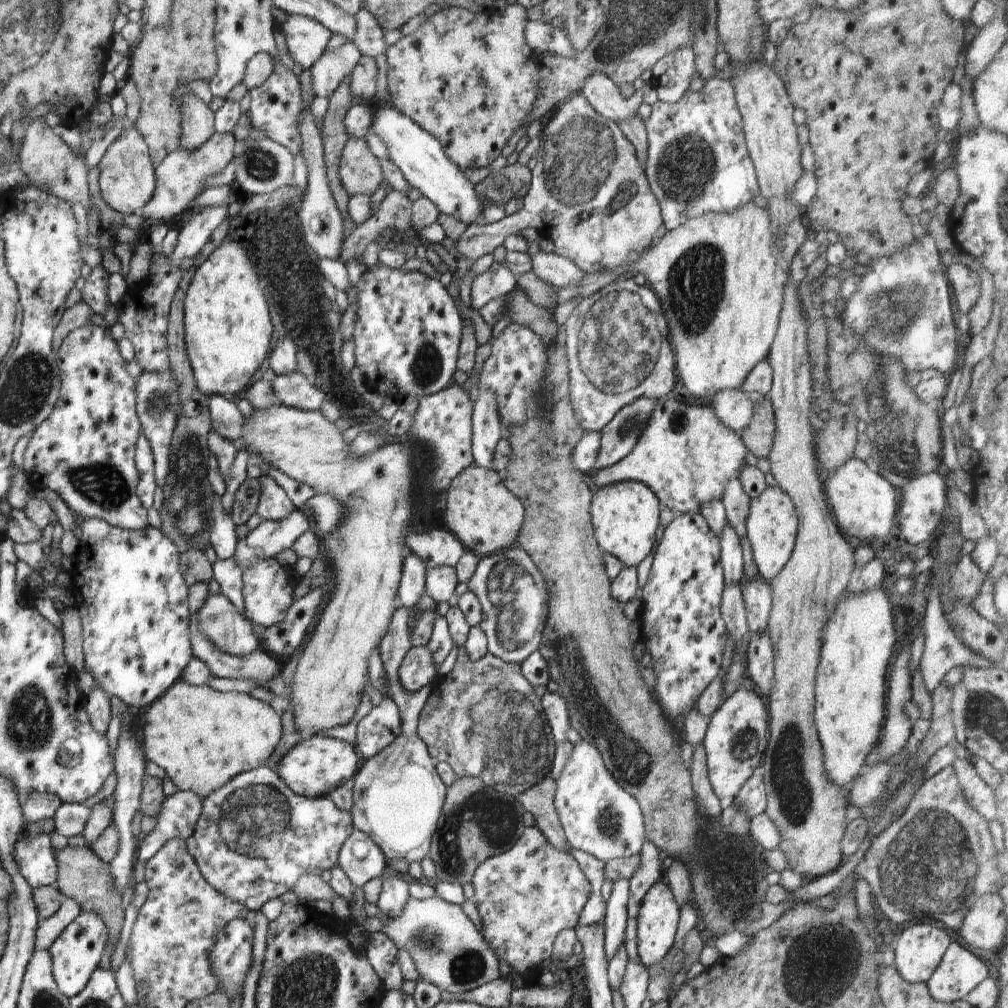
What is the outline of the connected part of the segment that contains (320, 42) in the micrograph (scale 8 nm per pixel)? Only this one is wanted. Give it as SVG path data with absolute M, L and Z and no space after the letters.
M295 14L278 22L278 34L286 39L292 60L303 70L310 68L322 56L332 35L317 20Z

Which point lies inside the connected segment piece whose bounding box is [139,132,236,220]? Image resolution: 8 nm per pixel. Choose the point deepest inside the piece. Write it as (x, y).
(180, 176)

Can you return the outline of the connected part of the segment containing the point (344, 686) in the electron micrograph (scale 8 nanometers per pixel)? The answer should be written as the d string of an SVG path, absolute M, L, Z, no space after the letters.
M280 403L279 405L272 405L263 409L254 409L254 412L252 412L251 415L246 415L244 418L241 438L237 445L241 449L245 448L249 451L252 462L265 462L270 468L276 468L276 470L284 472L286 476L294 478L296 482L312 486L318 493L333 494L347 508L347 517L337 530L329 535L320 535L319 554L322 558L328 558L328 556L330 556L330 562L336 562L336 566L330 566L330 576L328 576L334 582L334 596L330 598L330 602L326 602L326 608L324 608L322 616L318 618L318 625L313 632L314 635L310 642L308 642L298 665L296 666L291 689L291 702L289 708L294 715L295 727L304 736L318 735L323 730L345 725L352 720L356 707L360 704L361 696L364 694L364 682L366 682L366 675L368 673L368 658L372 650L374 650L376 646L379 646L381 638L386 634L390 619L392 618L391 614L394 614L396 608L400 607L397 600L397 590L401 579L402 563L405 559L406 552L408 553L403 540L406 532L409 532L408 524L410 522L410 508L412 508L412 500L414 500L414 498L412 498L412 492L414 492L414 490L412 490L412 482L414 482L414 478L412 478L412 472L408 470L412 462L412 460L410 460L410 450L412 450L413 447L410 444L392 444L392 446L385 444L384 446L377 448L376 452L373 452L370 456L355 459L349 456L350 445L346 446L344 443L344 432L342 432L335 423L326 420L319 411L307 411L304 409L287 407Z

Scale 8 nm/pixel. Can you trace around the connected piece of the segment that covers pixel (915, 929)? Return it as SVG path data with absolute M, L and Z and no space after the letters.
M924 923L908 926L896 937L894 967L909 983L925 983L952 942L950 931Z

